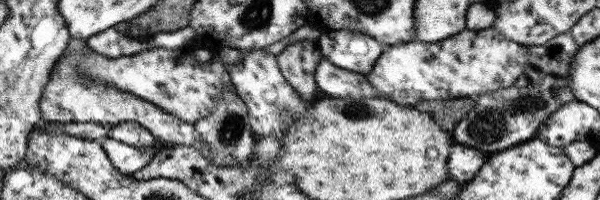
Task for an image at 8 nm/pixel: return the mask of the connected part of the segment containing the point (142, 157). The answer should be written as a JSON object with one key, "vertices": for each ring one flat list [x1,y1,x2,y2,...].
{"vertices":[[109,137,100,140,109,161,123,174,132,176,155,157,161,147,133,147]]}

